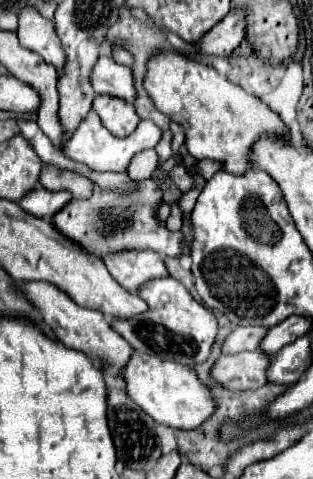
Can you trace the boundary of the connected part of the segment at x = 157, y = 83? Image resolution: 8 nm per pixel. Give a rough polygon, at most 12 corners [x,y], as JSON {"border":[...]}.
{"border":[[154,52],[144,88],[196,160],[244,174],[288,128],[258,96],[184,54]]}

